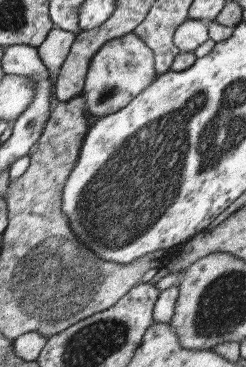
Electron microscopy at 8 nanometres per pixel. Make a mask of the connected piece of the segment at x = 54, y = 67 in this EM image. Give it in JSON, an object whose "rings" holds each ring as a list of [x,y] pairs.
{"rings":[[[54,27],[48,33],[46,40],[36,47],[41,60],[50,71],[50,79],[54,81],[54,84],[56,84],[58,78],[58,71],[60,71],[66,57],[70,54],[72,42],[76,40],[77,36],[78,34],[74,31]]]}

